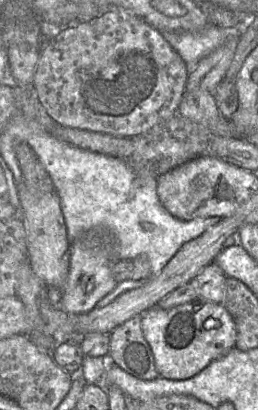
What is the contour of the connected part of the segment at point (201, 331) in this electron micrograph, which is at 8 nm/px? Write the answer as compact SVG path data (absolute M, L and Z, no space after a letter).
M194 299L164 310L154 306L141 315L141 329L152 351L159 377L185 380L236 347L236 325L221 303Z

